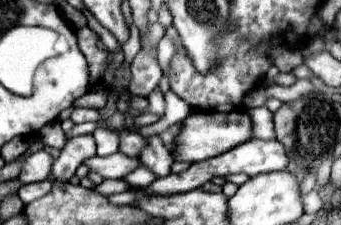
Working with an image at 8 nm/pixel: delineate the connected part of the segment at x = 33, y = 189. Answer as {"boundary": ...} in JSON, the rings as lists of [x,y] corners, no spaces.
{"boundary":[[[45,179],[45,181],[39,181],[39,183],[21,185],[21,187],[19,187],[19,197],[21,197],[21,201],[27,205],[29,201],[35,201],[35,199],[43,197],[45,193],[49,193],[49,189],[53,189],[53,181],[51,181],[51,179]]]}

